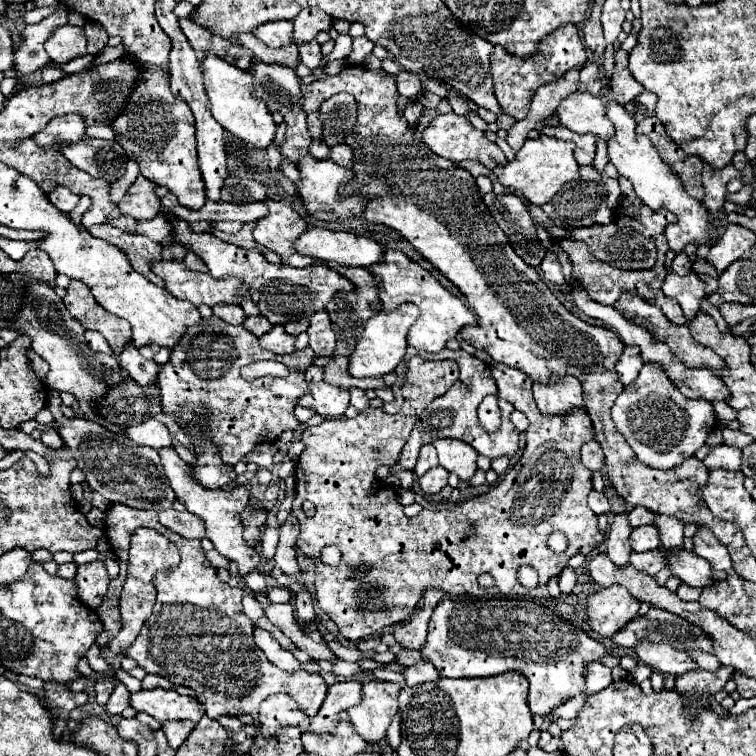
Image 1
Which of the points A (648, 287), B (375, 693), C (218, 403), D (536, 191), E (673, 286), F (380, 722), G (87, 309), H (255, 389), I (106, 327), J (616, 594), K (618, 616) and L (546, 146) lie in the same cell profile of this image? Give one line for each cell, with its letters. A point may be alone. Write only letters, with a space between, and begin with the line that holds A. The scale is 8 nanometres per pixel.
A
B F
C H
D L
E
G I
J K

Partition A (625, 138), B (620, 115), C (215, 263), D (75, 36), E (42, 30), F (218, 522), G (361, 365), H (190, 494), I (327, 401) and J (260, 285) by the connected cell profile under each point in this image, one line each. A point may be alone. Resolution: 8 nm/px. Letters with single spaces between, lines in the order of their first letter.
A B
C J
D
E
F H
G
I

